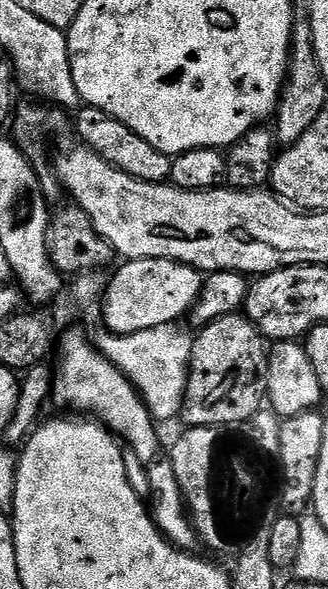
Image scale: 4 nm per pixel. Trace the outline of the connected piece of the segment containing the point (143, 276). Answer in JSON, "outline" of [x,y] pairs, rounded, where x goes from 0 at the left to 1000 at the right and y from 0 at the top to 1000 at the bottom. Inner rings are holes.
{"outline":[[[421,436],[384,441],[381,450],[354,452],[357,465],[341,465],[332,486],[320,496],[314,526],[320,525],[320,555],[335,565],[372,565],[399,569],[424,562],[448,562],[473,555],[524,552],[549,547],[552,537],[573,533],[588,518],[607,508],[619,482],[619,463],[610,457],[585,457],[579,450],[561,450],[555,443],[512,443],[482,436]]]}

